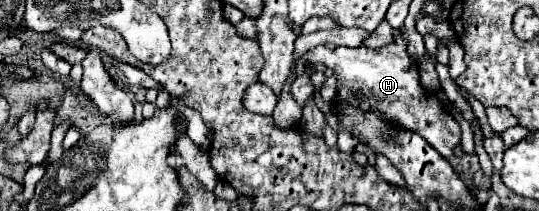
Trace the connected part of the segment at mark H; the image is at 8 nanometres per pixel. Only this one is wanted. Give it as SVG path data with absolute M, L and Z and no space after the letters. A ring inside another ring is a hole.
M394 30L394 42L380 50L372 50L366 46L360 48L338 46L336 50L328 50L326 46L316 46L314 50L310 50L310 54L306 54L306 58L300 60L298 74L302 72L304 62L320 62L334 72L338 82L336 94L340 102L356 106L362 112L374 110L382 114L382 118L388 124L398 126L400 130L412 130L420 134L442 158L446 158L452 164L454 172L462 176L462 182L468 186L468 190L490 190L490 178L484 176L478 156L466 152L462 156L454 154L454 148L460 146L462 138L460 124L438 100L436 92L430 92L420 84L418 62L408 54L406 40L402 38L400 30Z

